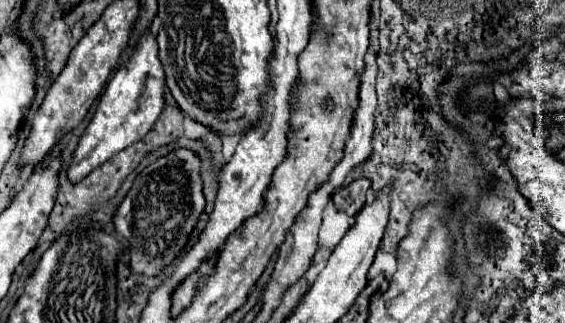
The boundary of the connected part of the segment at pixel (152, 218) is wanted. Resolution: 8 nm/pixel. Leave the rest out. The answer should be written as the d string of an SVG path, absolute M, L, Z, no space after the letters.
M177 149L163 159L157 159L135 177L133 187L123 199L117 215L115 227L131 245L131 267L135 273L159 275L161 269L175 261L175 257L185 249L185 243L203 213L205 197L201 193L199 159L187 151Z

